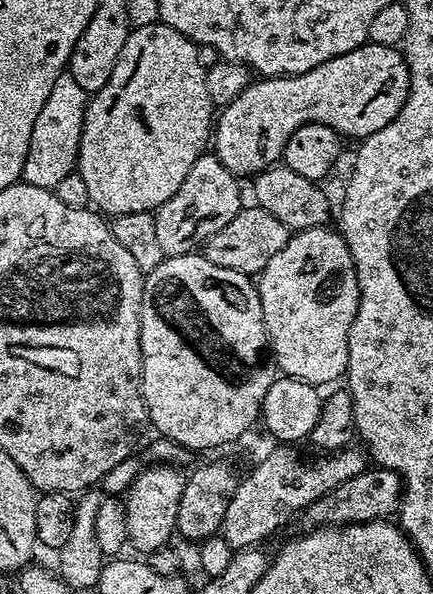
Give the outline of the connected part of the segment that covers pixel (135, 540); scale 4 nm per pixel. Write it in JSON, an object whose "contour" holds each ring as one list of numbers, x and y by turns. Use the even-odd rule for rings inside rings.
{"contour":[[150,465,143,466,138,476,132,481,130,490,125,492,124,502,126,504,126,516,128,517,128,543,132,548,142,551,138,553,149,553,167,546,171,542,170,534,175,534,178,526,178,510,180,509,180,493,184,493,186,475,177,471,174,465]]}

